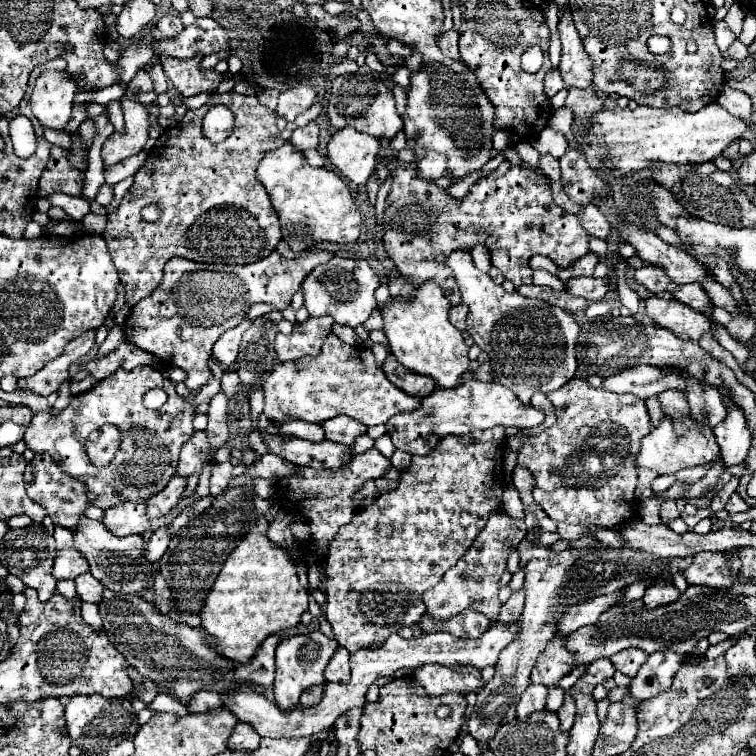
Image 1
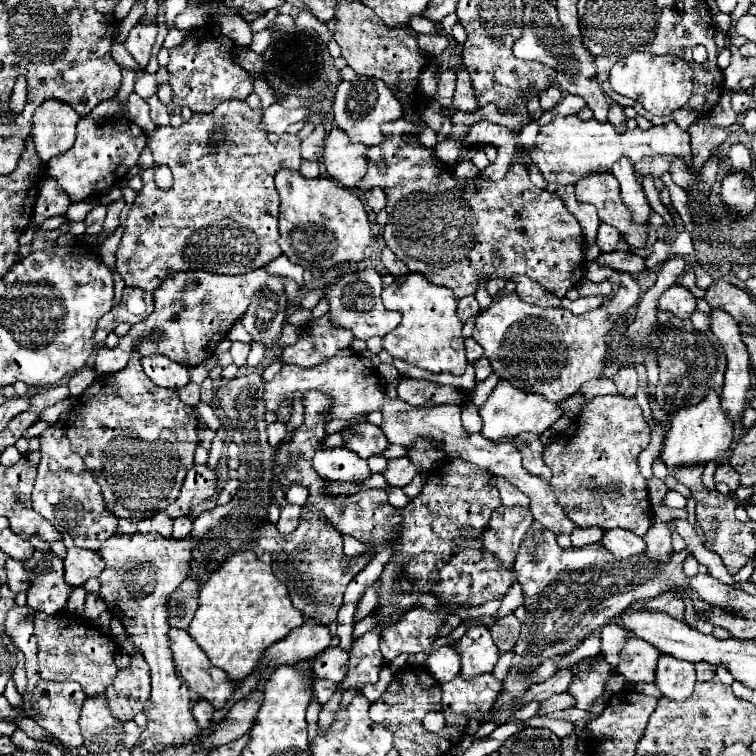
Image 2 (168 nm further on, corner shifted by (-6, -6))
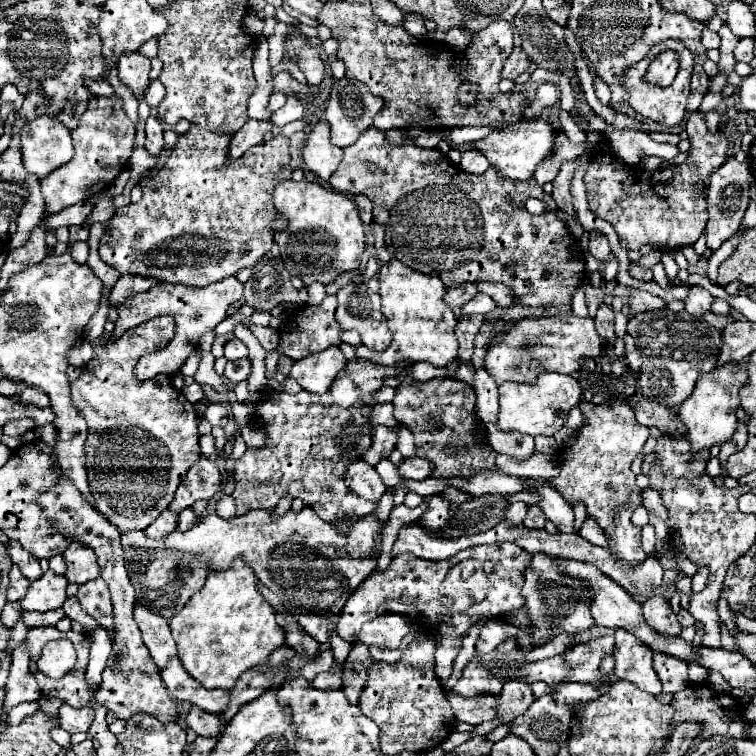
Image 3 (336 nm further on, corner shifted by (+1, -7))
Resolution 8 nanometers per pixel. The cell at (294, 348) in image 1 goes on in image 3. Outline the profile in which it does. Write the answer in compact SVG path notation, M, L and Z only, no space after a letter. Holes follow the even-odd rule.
M326 296L320 304L298 310L286 330L280 332L278 352L292 360L300 360L328 346L340 346L342 328L334 320L336 304L336 296Z

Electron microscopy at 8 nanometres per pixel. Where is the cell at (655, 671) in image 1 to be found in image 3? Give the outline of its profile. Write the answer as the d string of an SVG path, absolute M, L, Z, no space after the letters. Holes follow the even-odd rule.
M654 654L654 670L662 682L662 692L682 692L688 688L688 668L686 662L674 658L674 656L664 656L664 654Z

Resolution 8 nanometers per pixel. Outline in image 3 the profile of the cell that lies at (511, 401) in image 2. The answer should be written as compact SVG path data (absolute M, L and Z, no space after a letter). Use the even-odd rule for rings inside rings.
M544 372L538 376L536 384L514 384L504 382L500 384L500 412L498 412L498 430L502 432L522 432L530 436L552 436L560 430L568 418L568 412L582 400L580 384L566 374Z

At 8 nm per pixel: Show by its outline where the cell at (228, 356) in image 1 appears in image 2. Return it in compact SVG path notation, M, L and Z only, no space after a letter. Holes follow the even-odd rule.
M233 341L233 345L231 345L231 355L233 355L233 363L237 365L237 367L243 367L245 365L245 361L247 361L247 355L249 355L249 349L251 349L251 345L249 343L241 343L241 341Z

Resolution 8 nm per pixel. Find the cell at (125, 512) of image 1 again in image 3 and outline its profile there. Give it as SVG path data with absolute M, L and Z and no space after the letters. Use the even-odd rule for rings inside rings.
M164 510L164 512L144 530L144 534L146 534L148 538L152 538L152 540L160 540L162 536L166 536L166 534L170 534L170 532L176 530L176 522L178 522L176 514L170 512L170 510Z

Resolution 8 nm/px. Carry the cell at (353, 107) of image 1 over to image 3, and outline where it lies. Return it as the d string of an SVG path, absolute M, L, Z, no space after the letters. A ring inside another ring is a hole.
M348 78L338 80L332 86L330 100L326 106L326 120L332 128L332 144L346 148L354 144L362 132L384 108L384 100L380 96L368 94L366 86L358 88Z

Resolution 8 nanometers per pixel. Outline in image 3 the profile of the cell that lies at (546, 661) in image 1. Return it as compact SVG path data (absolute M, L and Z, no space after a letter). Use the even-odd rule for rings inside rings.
M508 680L504 682L502 694L500 694L500 706L498 706L498 718L506 724L518 714L524 714L528 706L532 704L532 688L528 682L522 680Z

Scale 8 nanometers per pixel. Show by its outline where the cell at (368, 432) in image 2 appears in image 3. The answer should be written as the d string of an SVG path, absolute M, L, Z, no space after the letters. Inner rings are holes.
M376 426L372 428L372 444L364 454L364 460L370 466L376 466L382 458L388 458L388 454L394 450L394 432L390 432L390 428L386 426Z

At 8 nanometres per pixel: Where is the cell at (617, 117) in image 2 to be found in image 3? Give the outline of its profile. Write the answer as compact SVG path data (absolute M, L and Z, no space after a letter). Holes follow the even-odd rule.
M594 78L594 90L596 90L598 100L600 100L604 106L608 106L608 104L610 104L610 90L608 90L608 86L606 86L600 78Z

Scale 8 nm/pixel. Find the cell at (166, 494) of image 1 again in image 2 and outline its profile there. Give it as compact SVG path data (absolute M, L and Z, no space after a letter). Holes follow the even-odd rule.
M193 465L187 471L179 499L167 507L167 513L173 519L189 515L193 507L197 507L201 501L209 499L215 493L217 479L219 479L217 469L213 469L209 465Z

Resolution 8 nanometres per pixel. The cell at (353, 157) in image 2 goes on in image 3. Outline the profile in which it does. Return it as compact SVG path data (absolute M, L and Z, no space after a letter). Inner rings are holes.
M318 122L312 132L308 134L308 140L304 144L304 162L320 180L328 182L332 174L338 170L338 164L344 156L342 148L334 146L330 142L330 124Z

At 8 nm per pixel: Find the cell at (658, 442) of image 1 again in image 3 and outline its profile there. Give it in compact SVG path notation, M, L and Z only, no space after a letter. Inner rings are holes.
M740 364L718 366L714 368L714 372L698 378L692 396L676 408L676 418L686 426L684 438L690 442L692 454L700 450L710 450L712 446L722 446L734 434L738 426L736 408L740 406L738 390L744 384L746 384L746 370Z

